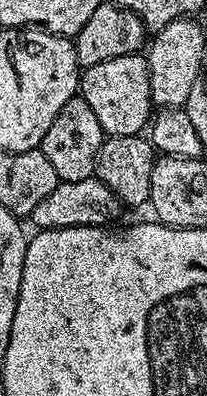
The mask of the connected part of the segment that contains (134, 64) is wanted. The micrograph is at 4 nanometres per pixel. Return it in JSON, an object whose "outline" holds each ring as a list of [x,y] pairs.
{"outline":[[[141,55],[121,56],[120,58],[112,58],[105,64],[97,64],[80,76],[80,96],[81,99],[87,100],[92,106],[92,114],[96,114],[96,118],[100,122],[106,136],[136,136],[140,130],[145,129],[148,124],[148,115],[146,111],[152,108],[150,98],[150,81],[148,79],[148,64],[145,59],[141,60]]]}

